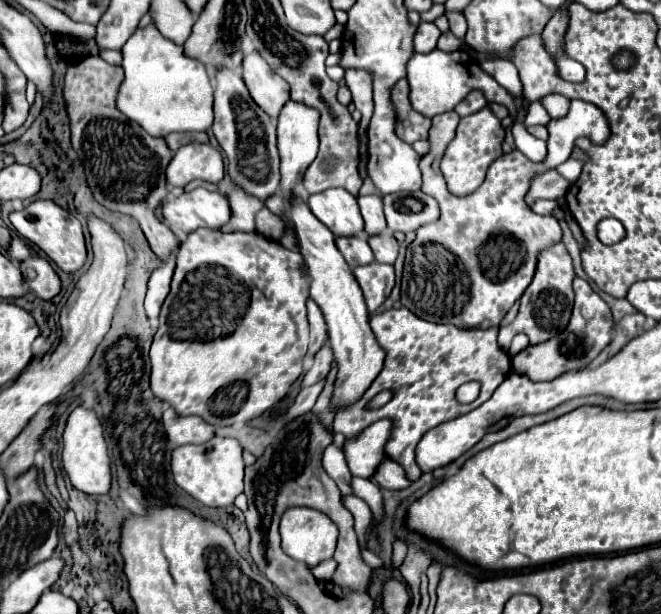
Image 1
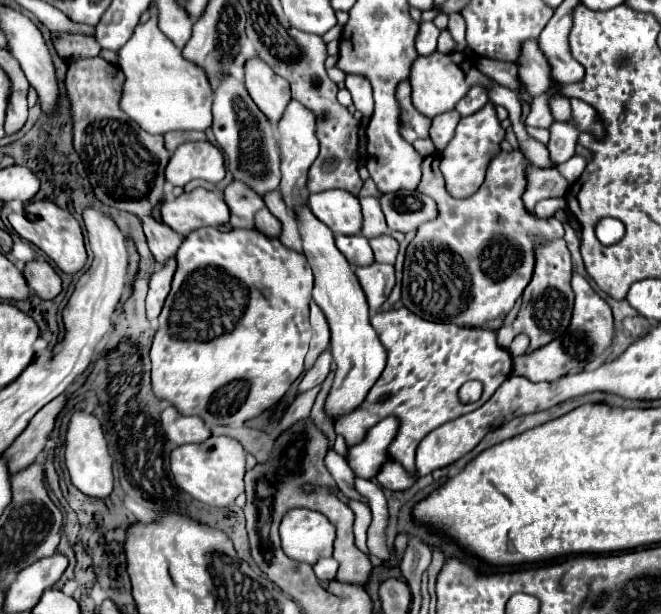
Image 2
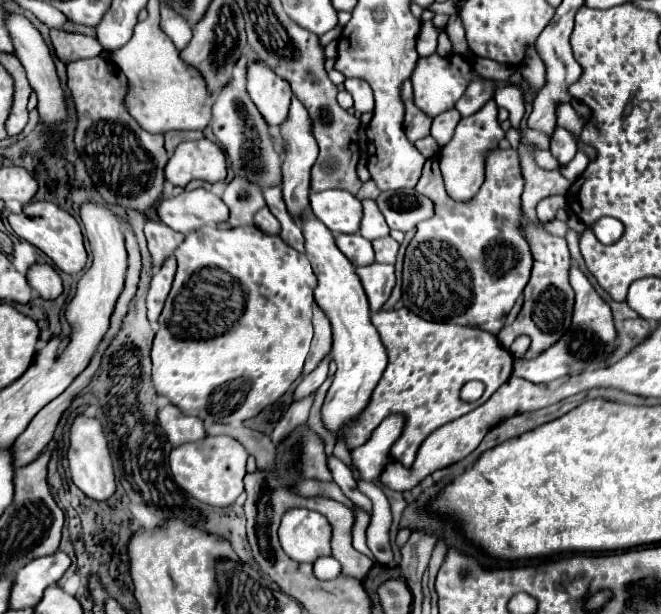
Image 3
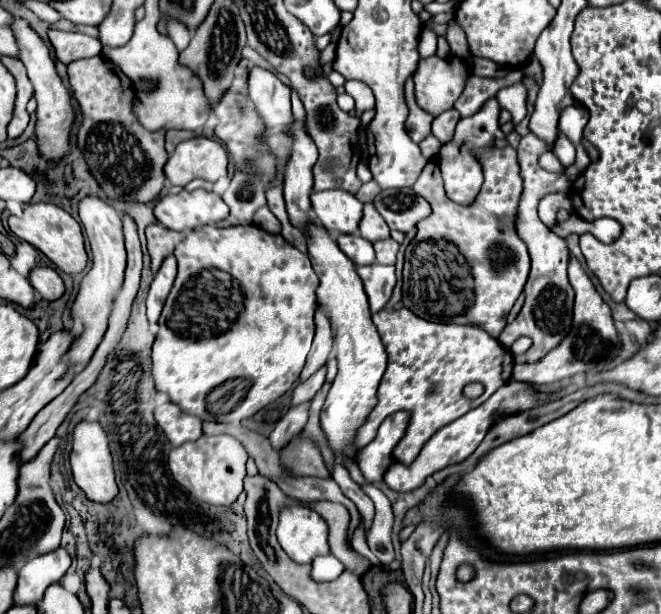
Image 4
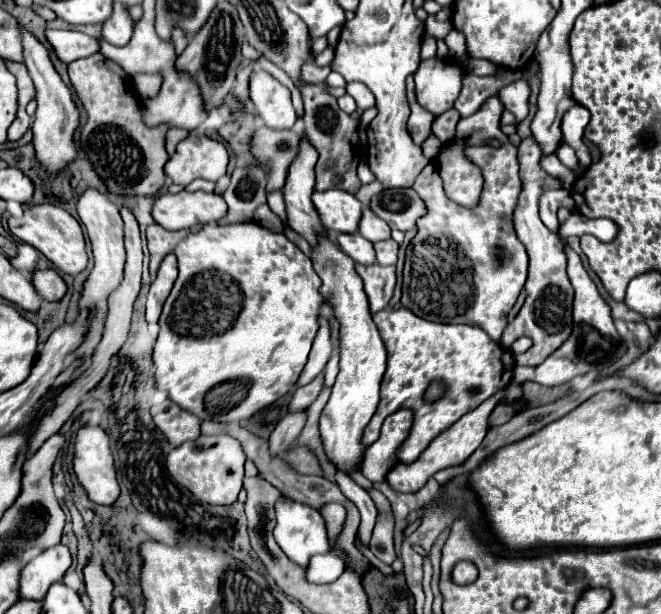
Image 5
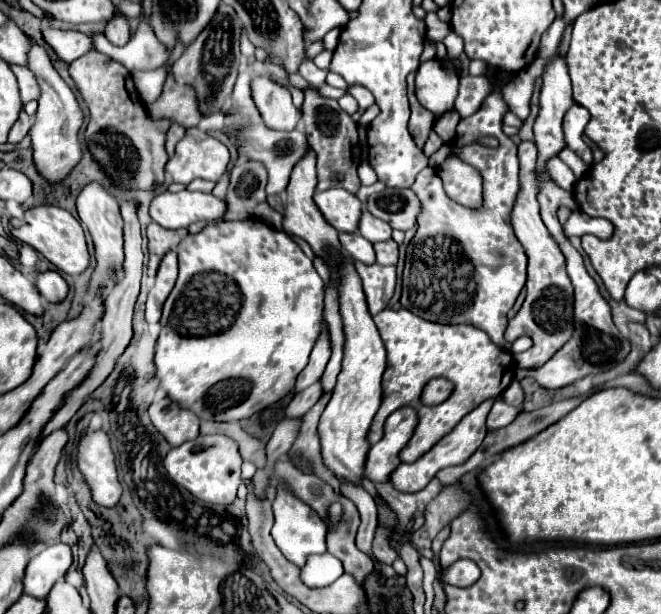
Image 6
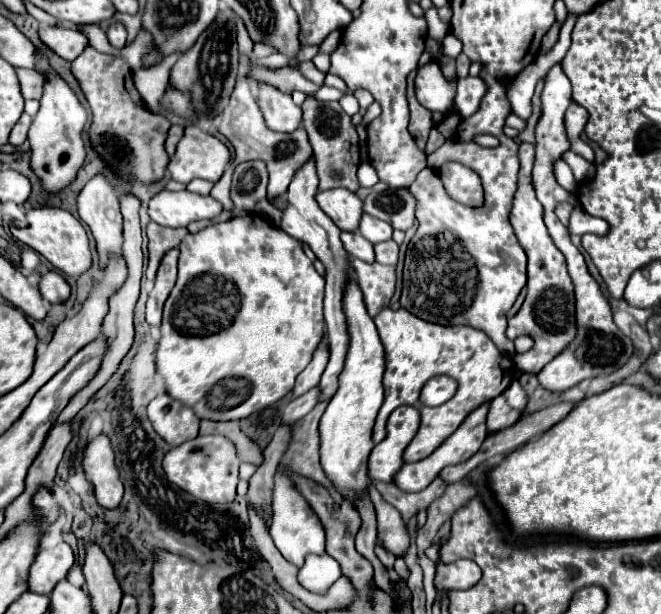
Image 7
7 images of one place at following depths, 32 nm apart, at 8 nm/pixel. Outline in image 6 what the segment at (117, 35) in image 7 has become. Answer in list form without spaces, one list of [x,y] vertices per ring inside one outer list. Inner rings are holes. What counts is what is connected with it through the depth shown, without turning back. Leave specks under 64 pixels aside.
[[[116,8],[114,16],[110,22],[106,22],[104,36],[114,44],[114,46],[124,46],[130,40],[130,22],[126,16]]]

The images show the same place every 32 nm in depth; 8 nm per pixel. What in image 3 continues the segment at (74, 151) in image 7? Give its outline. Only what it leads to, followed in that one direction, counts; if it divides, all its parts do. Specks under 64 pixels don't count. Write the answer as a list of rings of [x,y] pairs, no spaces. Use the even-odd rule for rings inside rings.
[[[6,12],[6,28],[8,28],[8,34],[12,36],[12,44],[16,48],[14,56],[22,62],[22,66],[26,70],[26,76],[28,76],[28,82],[34,88],[34,92],[38,94],[38,112],[40,112],[42,120],[48,122],[48,124],[64,120],[64,116],[66,116],[64,92],[62,92],[62,86],[60,86],[60,80],[56,76],[56,68],[54,68],[50,50],[46,48],[42,34],[34,28],[34,24],[26,16],[14,14],[14,12]]]

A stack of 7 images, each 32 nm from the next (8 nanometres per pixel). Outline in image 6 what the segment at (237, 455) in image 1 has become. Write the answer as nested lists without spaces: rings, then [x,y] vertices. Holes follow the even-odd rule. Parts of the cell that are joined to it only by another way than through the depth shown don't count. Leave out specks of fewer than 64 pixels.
[[[216,434],[198,436],[196,440],[172,448],[164,458],[164,468],[176,484],[184,486],[196,498],[208,504],[232,504],[236,500],[238,486],[242,484],[242,462],[244,460],[238,450],[238,444],[224,434]]]

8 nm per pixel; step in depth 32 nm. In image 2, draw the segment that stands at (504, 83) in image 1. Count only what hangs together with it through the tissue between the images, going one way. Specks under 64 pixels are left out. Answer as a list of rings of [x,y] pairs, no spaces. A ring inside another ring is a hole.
[[[480,58],[476,62],[478,70],[486,74],[488,78],[496,80],[500,86],[506,86],[514,92],[520,90],[520,80],[518,80],[518,70],[514,62],[502,62],[502,60],[492,60],[492,58]]]

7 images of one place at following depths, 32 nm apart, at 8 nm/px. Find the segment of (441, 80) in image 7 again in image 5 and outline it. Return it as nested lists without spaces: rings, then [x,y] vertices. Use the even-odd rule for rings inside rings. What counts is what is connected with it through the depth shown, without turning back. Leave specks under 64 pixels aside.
[[[436,56],[422,60],[414,74],[418,104],[434,116],[440,116],[454,106],[462,88],[462,78],[464,68],[456,62],[446,62]]]

